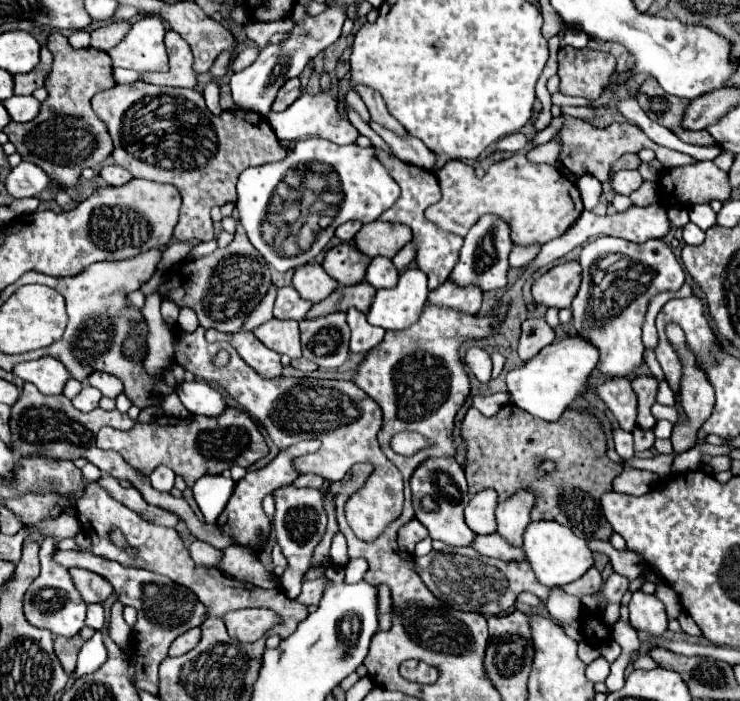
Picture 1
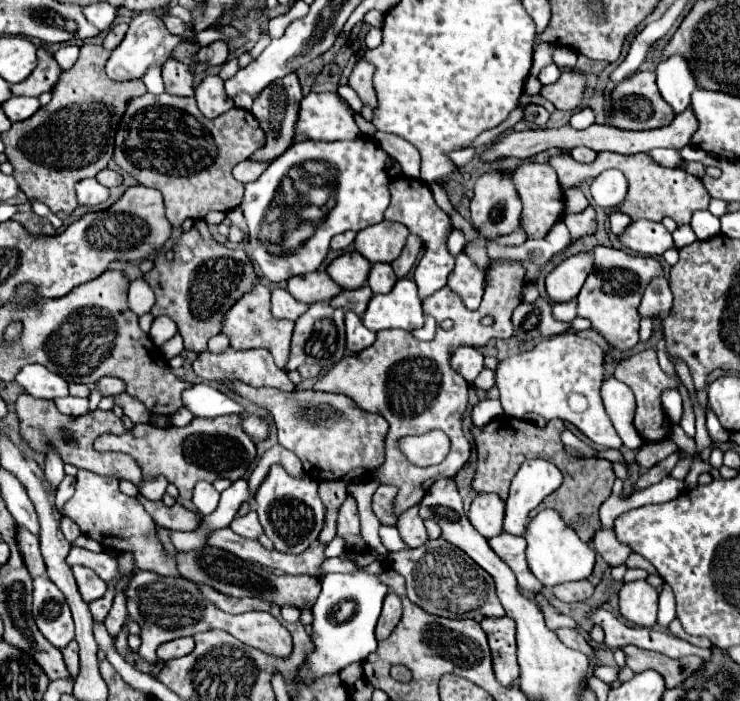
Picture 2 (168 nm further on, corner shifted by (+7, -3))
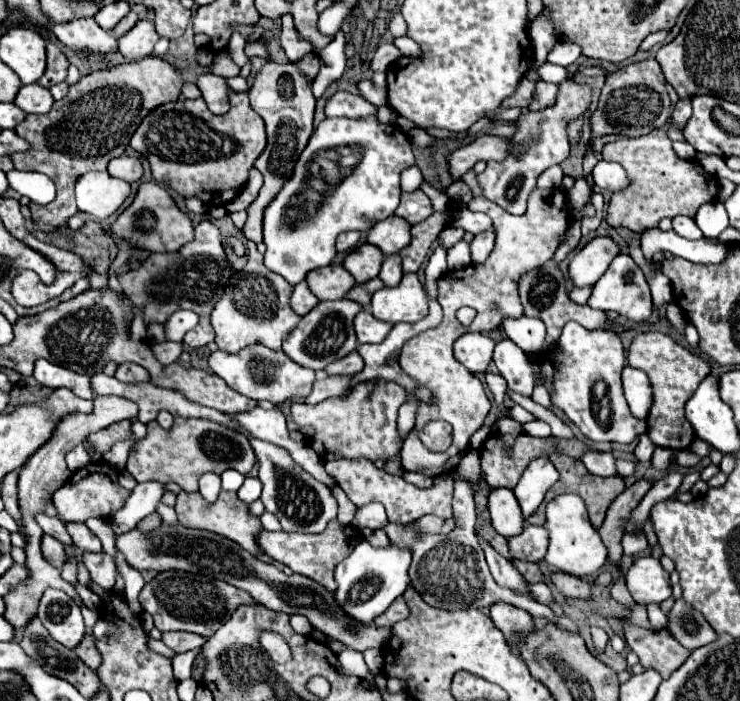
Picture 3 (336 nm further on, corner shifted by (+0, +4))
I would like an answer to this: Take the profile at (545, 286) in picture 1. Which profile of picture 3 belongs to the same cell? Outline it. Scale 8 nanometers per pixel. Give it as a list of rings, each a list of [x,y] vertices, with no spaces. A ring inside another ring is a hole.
[[[609,237],[591,239],[569,263],[569,277],[575,287],[589,287],[607,271],[607,265],[619,253],[619,247]]]

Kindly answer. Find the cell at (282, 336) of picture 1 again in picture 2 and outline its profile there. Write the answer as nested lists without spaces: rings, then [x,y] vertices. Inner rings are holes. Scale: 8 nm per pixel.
[[[262,282],[254,284],[254,288],[250,292],[246,292],[224,314],[224,324],[222,324],[222,334],[226,334],[230,338],[230,348],[234,348],[234,350],[252,350],[252,348],[270,350],[278,368],[284,368],[288,362],[292,330],[294,330],[294,322],[278,320],[272,316],[272,312],[270,312],[270,288],[266,288]]]

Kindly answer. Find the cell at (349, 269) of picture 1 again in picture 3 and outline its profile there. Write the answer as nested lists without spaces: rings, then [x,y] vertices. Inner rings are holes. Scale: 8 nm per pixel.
[[[359,245],[355,247],[343,261],[343,267],[355,277],[357,283],[365,283],[367,279],[373,279],[379,275],[383,263],[383,253],[375,245]]]

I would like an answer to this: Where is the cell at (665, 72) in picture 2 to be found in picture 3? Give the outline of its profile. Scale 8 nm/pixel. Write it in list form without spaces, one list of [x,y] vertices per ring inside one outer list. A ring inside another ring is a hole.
[[[683,97],[677,101],[675,105],[675,111],[671,115],[671,121],[675,123],[675,127],[683,129],[683,125],[687,123],[687,119],[691,117],[691,97]]]

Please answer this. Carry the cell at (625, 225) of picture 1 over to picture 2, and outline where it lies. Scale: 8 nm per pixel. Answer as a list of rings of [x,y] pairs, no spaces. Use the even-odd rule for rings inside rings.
[[[636,220],[632,222],[626,232],[620,236],[620,242],[638,252],[640,256],[662,256],[666,250],[676,248],[672,234],[660,224],[660,222],[652,222],[652,220]]]

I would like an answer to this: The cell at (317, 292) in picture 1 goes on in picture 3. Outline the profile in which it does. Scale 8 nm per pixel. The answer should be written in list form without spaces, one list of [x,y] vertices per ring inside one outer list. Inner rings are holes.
[[[327,265],[307,273],[307,285],[319,299],[343,299],[345,293],[355,285],[355,279],[341,265]]]

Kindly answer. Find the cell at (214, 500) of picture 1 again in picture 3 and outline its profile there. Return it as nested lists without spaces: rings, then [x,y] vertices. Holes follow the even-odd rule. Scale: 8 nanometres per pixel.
[[[215,473],[203,475],[203,477],[199,479],[199,493],[201,493],[209,503],[217,501],[217,497],[219,497],[219,493],[221,493],[221,479],[219,479],[219,475],[215,475]]]

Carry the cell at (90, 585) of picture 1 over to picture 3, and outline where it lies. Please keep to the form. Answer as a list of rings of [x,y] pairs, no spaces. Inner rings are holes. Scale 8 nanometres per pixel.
[[[83,553],[83,563],[99,587],[109,591],[115,585],[115,563],[107,553]]]

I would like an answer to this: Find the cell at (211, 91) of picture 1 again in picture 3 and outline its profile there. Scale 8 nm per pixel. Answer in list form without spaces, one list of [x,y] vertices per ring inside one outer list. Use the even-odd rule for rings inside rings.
[[[203,73],[197,79],[197,87],[201,89],[201,97],[205,99],[207,107],[211,113],[221,115],[229,111],[229,85],[225,77],[213,75],[213,73]]]

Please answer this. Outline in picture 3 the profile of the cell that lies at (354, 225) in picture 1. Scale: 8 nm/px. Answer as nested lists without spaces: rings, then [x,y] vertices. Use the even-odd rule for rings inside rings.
[[[347,231],[347,233],[341,233],[337,237],[337,251],[347,251],[351,247],[355,247],[359,241],[359,231]]]

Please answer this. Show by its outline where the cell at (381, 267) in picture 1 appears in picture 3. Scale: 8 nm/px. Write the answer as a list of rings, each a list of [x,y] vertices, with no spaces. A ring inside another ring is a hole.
[[[387,255],[379,273],[379,279],[387,285],[387,287],[395,287],[399,285],[403,273],[401,273],[401,257],[399,255]]]

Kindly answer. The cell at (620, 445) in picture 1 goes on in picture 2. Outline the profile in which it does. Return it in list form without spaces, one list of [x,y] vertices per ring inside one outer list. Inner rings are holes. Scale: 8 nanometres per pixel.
[[[572,332],[542,338],[530,350],[502,358],[494,374],[500,390],[500,402],[508,416],[522,418],[528,412],[536,412],[546,420],[558,418],[574,424],[598,446],[622,446],[622,440],[600,402],[600,386],[604,382],[604,350],[596,342],[580,338]]]

